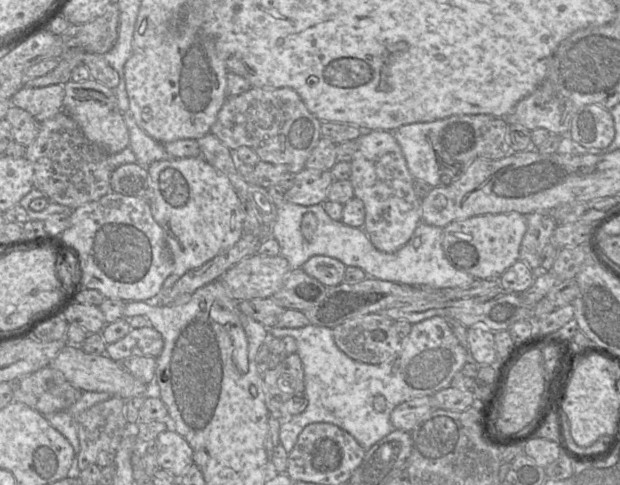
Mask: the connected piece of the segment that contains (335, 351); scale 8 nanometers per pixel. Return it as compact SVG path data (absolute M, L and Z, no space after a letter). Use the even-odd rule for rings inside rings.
M434 316L412 324L407 337L400 340L398 350L380 364L368 364L354 360L336 345L332 329L309 324L300 328L269 329L269 336L283 338L291 336L297 344L297 354L304 370L306 409L292 417L279 419L280 444L289 453L295 446L299 434L309 424L326 422L334 424L351 434L368 450L395 430L390 421L393 409L402 402L433 396L439 390L451 386L455 374L469 361L469 352L454 335L448 321ZM381 395L386 400L384 411L374 409L374 398Z

